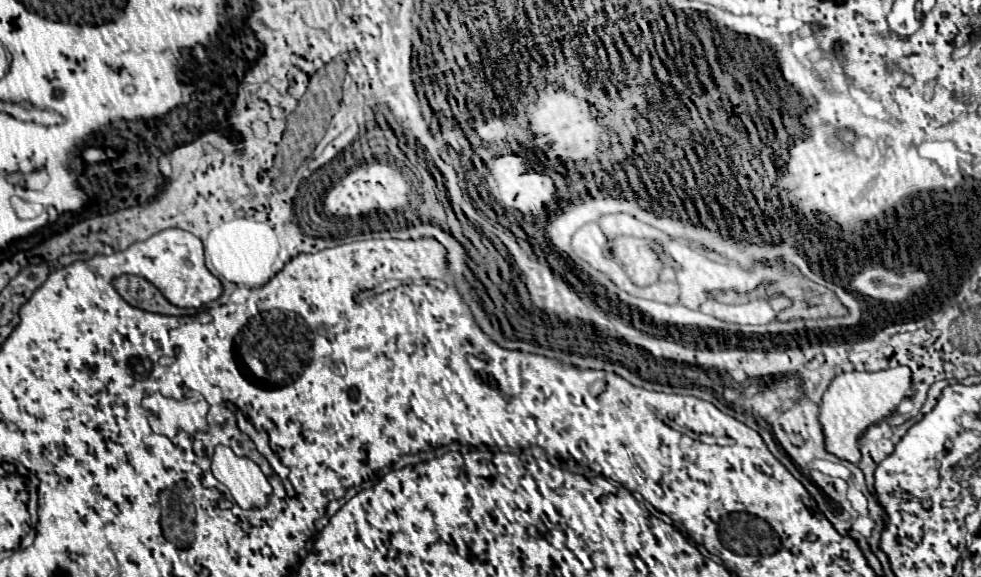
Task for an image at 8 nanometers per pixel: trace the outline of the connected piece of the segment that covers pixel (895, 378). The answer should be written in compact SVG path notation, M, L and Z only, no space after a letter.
M897 366L879 372L847 372L835 376L823 396L819 412L827 450L843 460L857 464L861 460L861 452L857 448L859 436L871 424L889 416L907 396L909 390L911 390L911 370L907 366Z

